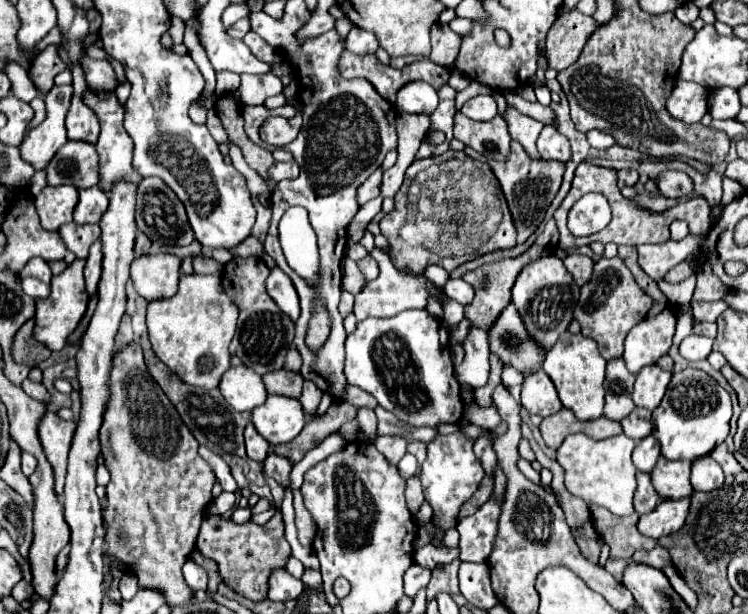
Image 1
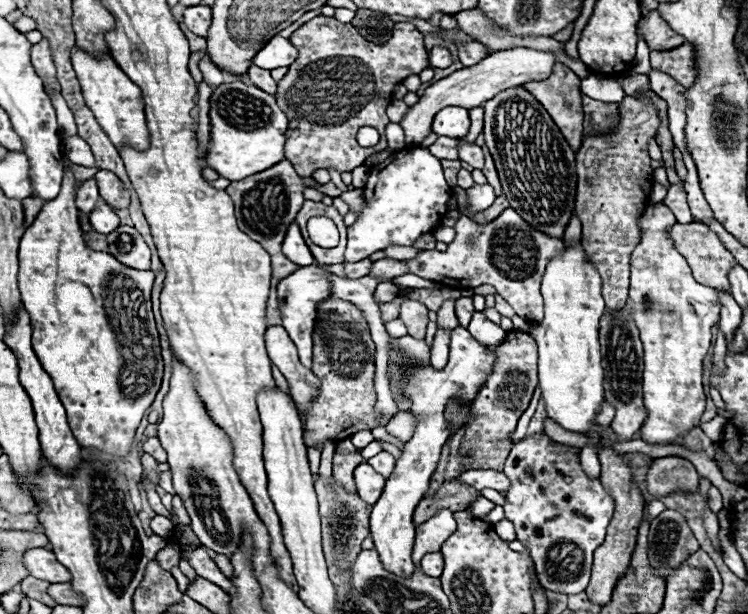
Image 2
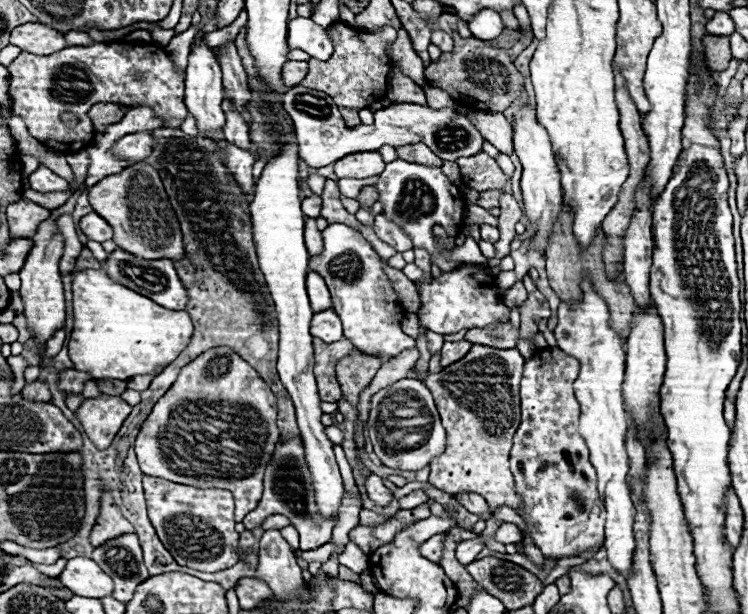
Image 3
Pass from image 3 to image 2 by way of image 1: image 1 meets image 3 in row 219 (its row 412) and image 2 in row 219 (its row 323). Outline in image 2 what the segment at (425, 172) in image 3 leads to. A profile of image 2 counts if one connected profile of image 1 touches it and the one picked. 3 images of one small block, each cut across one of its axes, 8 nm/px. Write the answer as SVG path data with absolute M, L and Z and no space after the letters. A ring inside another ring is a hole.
M404 148L384 162L388 164L378 164L370 170L370 180L364 186L366 208L356 224L348 228L350 244L346 248L346 262L368 258L390 244L410 246L418 236L432 232L432 228L438 226L438 218L442 222L446 214L446 202L452 196L452 188L448 188L444 180L440 160L432 156L428 148Z

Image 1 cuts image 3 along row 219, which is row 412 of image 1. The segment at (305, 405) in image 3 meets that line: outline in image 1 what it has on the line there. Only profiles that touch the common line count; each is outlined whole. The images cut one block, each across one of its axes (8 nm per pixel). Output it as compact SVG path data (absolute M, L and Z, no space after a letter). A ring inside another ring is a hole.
M268 396L268 400L252 410L252 422L258 430L258 434L270 442L270 446L290 442L294 440L302 428L306 426L306 414L296 398L286 398L286 396Z

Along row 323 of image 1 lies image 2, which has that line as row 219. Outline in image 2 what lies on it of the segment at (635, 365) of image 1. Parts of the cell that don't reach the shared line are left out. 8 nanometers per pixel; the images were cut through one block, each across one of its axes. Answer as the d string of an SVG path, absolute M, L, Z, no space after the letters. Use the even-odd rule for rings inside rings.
M648 204L640 216L642 240L632 252L632 276L630 276L630 300L632 320L640 330L644 344L644 408L646 420L640 428L642 440L652 446L672 444L686 436L700 424L700 416L706 406L706 394L702 388L702 360L712 342L712 328L720 322L720 298L718 290L702 286L692 278L690 266L684 256L674 248L666 230L676 222L670 208L664 204Z

